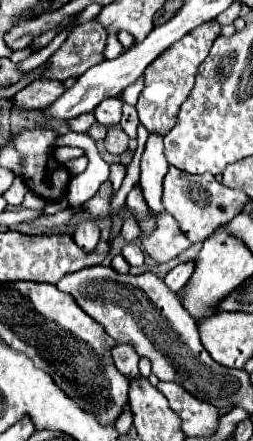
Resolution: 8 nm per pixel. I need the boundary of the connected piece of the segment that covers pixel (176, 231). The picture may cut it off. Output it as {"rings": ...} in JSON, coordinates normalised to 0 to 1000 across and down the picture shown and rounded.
{"rings":[[[632,485],[632,490],[617,490],[617,499],[625,499],[617,522],[585,540],[553,540],[561,562],[617,594],[664,594],[759,558],[759,549],[719,531],[688,490]]]}

